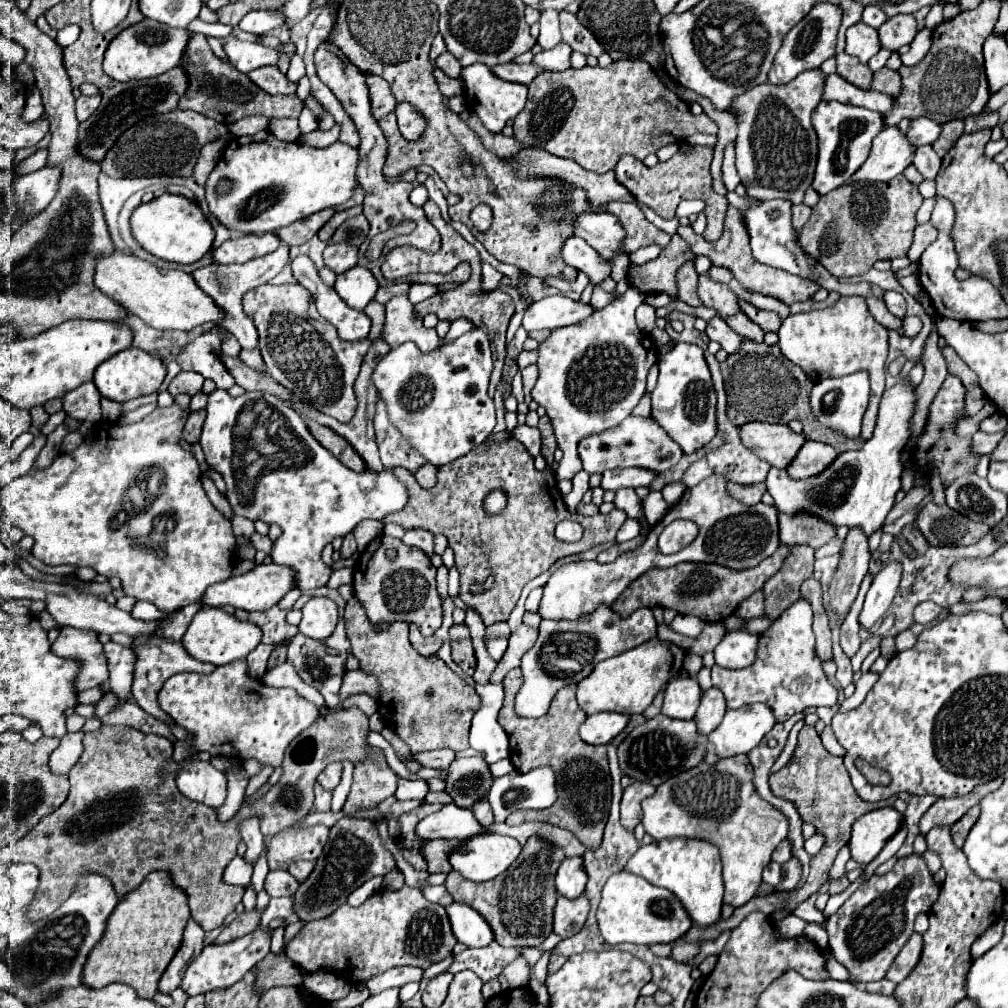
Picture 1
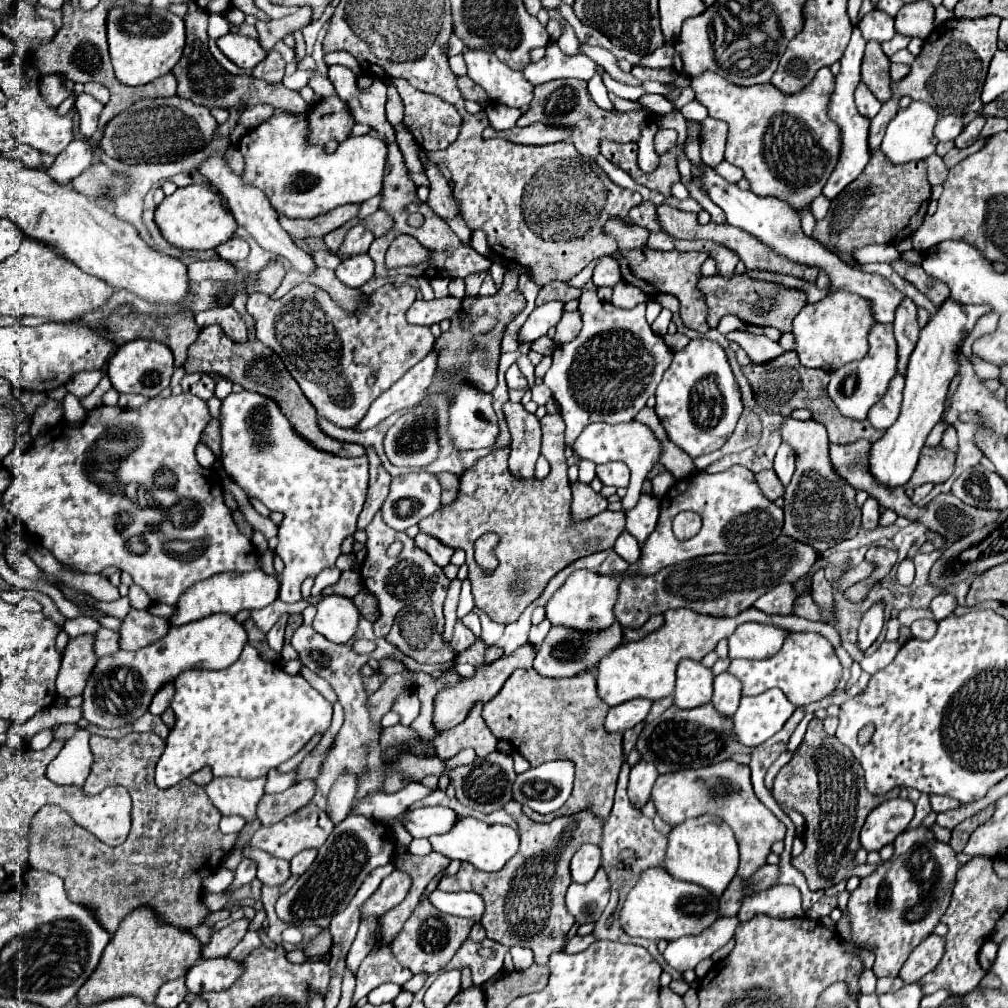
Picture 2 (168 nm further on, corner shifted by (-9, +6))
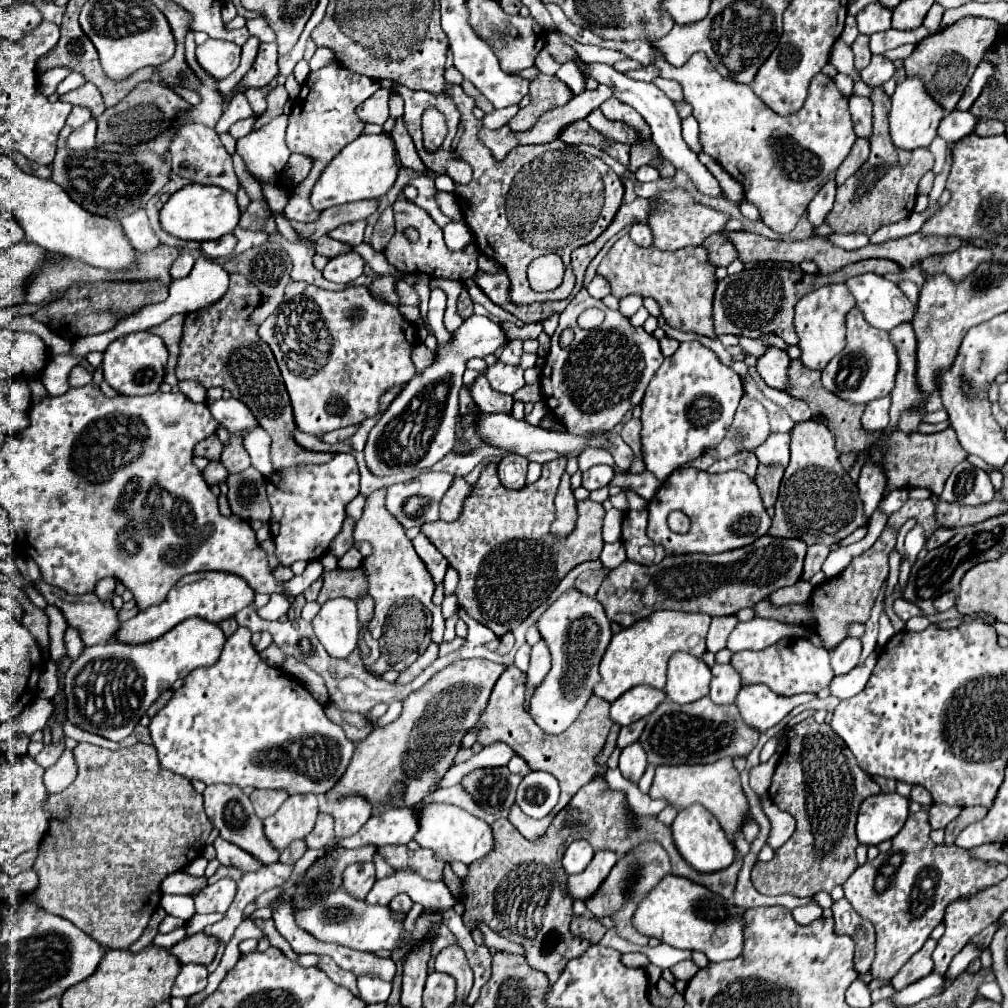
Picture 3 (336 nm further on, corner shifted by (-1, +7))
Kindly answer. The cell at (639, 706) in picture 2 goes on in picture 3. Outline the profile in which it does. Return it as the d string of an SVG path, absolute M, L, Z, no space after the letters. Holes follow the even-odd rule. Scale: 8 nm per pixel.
M635 686L633 690L625 692L621 698L617 698L611 704L611 720L615 724L627 726L627 724L647 716L663 700L665 700L663 690L653 690L649 686Z

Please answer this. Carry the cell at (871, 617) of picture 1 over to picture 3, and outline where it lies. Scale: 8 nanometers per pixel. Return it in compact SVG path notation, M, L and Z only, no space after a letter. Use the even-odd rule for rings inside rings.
M847 636L839 646L835 646L831 650L831 668L833 668L833 672L837 676L847 674L849 670L853 670L859 664L859 656L861 656L861 640Z

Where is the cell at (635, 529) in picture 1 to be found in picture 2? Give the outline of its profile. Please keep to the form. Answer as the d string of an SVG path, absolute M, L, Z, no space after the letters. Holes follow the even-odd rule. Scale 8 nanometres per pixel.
M627 531L615 541L615 553L619 555L619 557L623 557L627 563L637 563L637 559L639 559L639 555L641 555L641 549L639 549L639 545L637 545L637 541L631 537L631 535L627 535Z

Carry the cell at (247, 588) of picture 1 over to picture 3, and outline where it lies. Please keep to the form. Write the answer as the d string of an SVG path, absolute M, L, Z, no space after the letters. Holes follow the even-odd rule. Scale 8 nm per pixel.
M229 572L187 574L171 588L165 602L161 602L159 606L141 610L135 618L123 622L121 634L117 634L117 640L127 642L127 644L143 644L143 642L163 636L173 626L177 626L179 622L183 622L191 616L201 616L201 618L217 624L221 620L233 618L233 614L237 614L237 610L251 606L253 600L255 600L253 588L249 588L249 584L243 578L239 578L237 574L229 574Z

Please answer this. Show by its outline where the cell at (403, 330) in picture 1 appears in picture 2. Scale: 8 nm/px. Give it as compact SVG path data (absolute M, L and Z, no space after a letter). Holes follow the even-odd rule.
M305 281L295 285L285 297L277 301L273 301L265 293L249 295L247 313L255 319L255 337L283 359L287 371L299 383L309 403L313 403L317 415L335 423L337 427L355 427L365 417L369 405L433 349L435 337L431 329L409 325L405 319L405 313L413 301L415 289L411 285L403 283L401 287L395 287L387 283L375 293L367 295L367 305L363 309L349 313L343 307L339 307L327 291ZM331 329L335 331L335 335L331 335ZM369 377L375 377L375 385L367 385Z

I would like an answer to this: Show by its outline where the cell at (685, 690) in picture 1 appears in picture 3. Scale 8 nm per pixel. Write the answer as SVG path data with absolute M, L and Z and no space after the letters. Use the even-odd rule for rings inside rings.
M675 652L669 658L665 694L675 704L689 704L709 694L709 680L711 670L701 658Z

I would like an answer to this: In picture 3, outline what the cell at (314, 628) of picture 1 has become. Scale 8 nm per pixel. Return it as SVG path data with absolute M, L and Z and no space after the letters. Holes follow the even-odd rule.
M351 598L327 600L311 624L323 648L335 658L349 656L351 650L357 646L357 602Z

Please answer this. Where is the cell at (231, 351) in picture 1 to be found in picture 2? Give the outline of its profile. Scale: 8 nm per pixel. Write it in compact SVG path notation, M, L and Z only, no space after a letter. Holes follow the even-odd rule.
M229 305L229 307L215 307L215 309L207 309L207 311L201 311L195 315L195 321L197 325L203 329L203 327L209 327L209 325L219 325L223 327L223 331L237 343L245 343L247 341L247 325L243 321L243 317Z

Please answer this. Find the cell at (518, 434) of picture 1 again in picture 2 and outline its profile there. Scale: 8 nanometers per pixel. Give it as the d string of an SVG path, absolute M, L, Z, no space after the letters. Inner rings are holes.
M507 401L503 415L511 433L509 471L517 479L529 479L535 475L535 461L541 451L541 427L539 419L525 411L521 403Z

